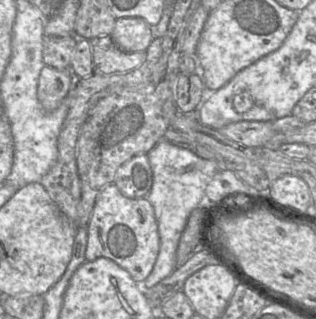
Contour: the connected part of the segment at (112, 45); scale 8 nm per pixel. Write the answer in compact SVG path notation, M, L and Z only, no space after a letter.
M111 35L90 40L94 72L122 73L138 68L146 59L146 51L125 52L114 42Z

